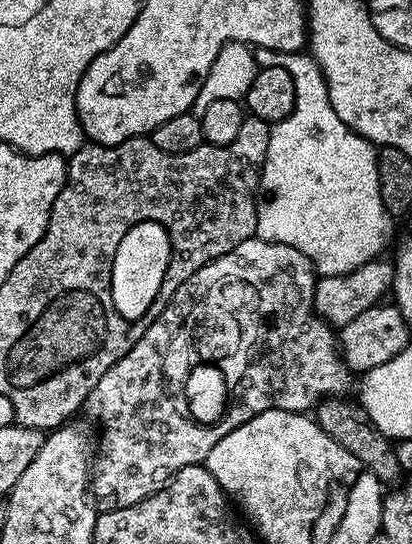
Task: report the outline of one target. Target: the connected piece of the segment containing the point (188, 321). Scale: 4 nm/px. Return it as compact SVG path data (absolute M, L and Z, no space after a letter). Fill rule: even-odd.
M258 237L241 241L241 245L237 245L229 253L197 269L197 273L193 273L193 277L189 277L189 281L185 281L185 285L181 285L177 293L173 293L167 308L159 314L157 321L153 321L153 325L149 325L149 329L145 329L145 333L135 342L133 349L129 349L129 353L125 353L125 357L121 357L121 361L117 361L117 365L113 365L109 373L105 373L105 377L101 377L101 381L97 381L97 385L89 393L85 412L87 411L89 418L96 419L100 429L103 430L103 436L100 434L97 439L97 454L93 459L89 484L89 491L94 502L104 503L102 506L107 509L137 505L142 499L147 499L161 490L183 467L194 463L202 464L207 458L209 449L213 449L213 445L217 445L221 437L245 425L245 421L249 421L253 416L269 410L307 413L318 407L325 399L346 396L347 390L351 387L353 372L343 362L336 332L315 311L316 282L315 266L309 261L309 257L305 257L305 253L289 245L266 243ZM187 383L211 383L212 389L219 391L217 409L208 419L197 411L191 401L191 391L187 388Z

